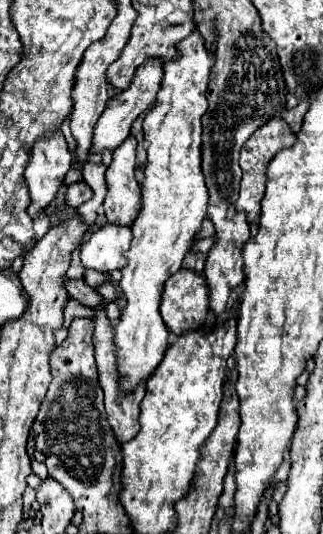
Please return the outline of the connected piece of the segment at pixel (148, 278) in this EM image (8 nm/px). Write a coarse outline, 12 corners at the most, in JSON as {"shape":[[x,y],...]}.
{"shape":[[198,30],[144,118],[142,204],[114,326],[122,390],[164,358],[158,312],[208,206]]}

